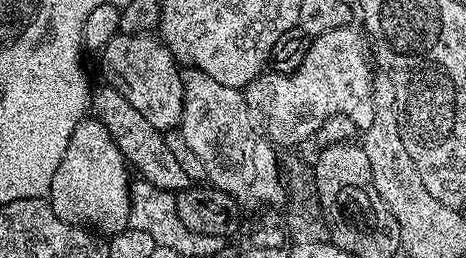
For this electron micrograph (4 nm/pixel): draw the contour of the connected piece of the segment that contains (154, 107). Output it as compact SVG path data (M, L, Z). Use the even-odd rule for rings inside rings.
M116 33L103 48L100 56L102 56L100 63L104 66L104 75L108 78L105 79L107 86L116 87L118 93L122 93L122 97L126 97L126 101L130 101L130 105L134 105L134 109L138 109L138 113L142 113L142 117L146 117L146 121L150 121L150 125L154 125L154 129L167 133L179 128L180 119L184 116L182 71L173 56L172 50L165 47L155 34L126 35Z

